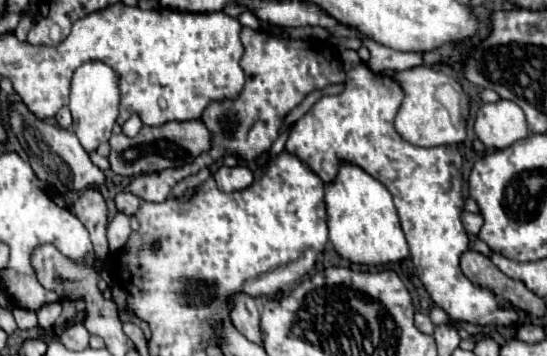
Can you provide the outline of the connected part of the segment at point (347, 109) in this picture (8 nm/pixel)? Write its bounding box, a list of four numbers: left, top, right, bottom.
[286,63,520,327]

